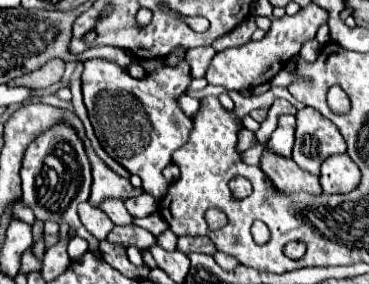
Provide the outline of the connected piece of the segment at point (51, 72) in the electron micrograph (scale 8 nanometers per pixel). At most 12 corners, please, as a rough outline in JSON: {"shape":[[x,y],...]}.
{"shape":[[54,58],[16,84],[46,88],[64,74],[64,62]]}

